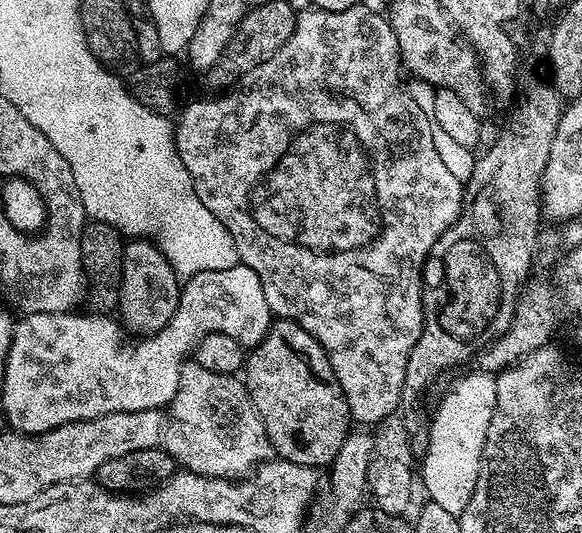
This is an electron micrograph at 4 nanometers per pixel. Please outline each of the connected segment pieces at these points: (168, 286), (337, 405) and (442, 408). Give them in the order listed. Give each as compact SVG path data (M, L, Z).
M132 238L125 243L122 254L122 282L118 285L118 316L129 333L151 334L165 328L174 310L178 310L181 287L176 271L151 239Z
M273 319L270 330L262 342L247 353L242 379L252 404L262 418L262 426L272 443L272 451L279 459L289 460L307 468L323 469L331 465L333 458L342 450L354 421L348 409L348 399L330 366L328 351L302 326L292 320Z
M473 372L458 381L441 398L436 413L431 413L428 446L422 454L424 465L418 468L419 475L420 472L424 475L427 499L458 517L464 513L466 506L470 506L470 498L474 498L486 434L490 430L490 418L494 418L496 405L496 376L491 372Z

